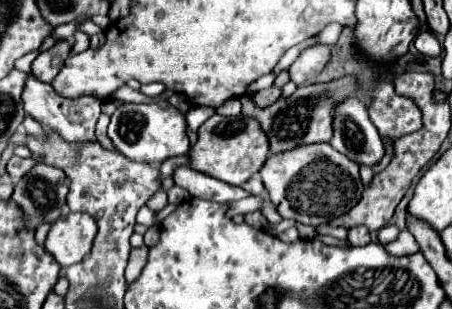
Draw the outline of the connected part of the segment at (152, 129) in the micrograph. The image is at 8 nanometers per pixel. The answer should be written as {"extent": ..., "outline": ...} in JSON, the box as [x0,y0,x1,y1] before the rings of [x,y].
{"extent":[108,100,190,162],"outline":[[[166,100],[152,104],[124,104],[120,106],[110,120],[108,136],[114,148],[134,162],[164,162],[172,156],[188,154],[190,140],[186,134],[186,120],[180,110],[170,106]]]}

